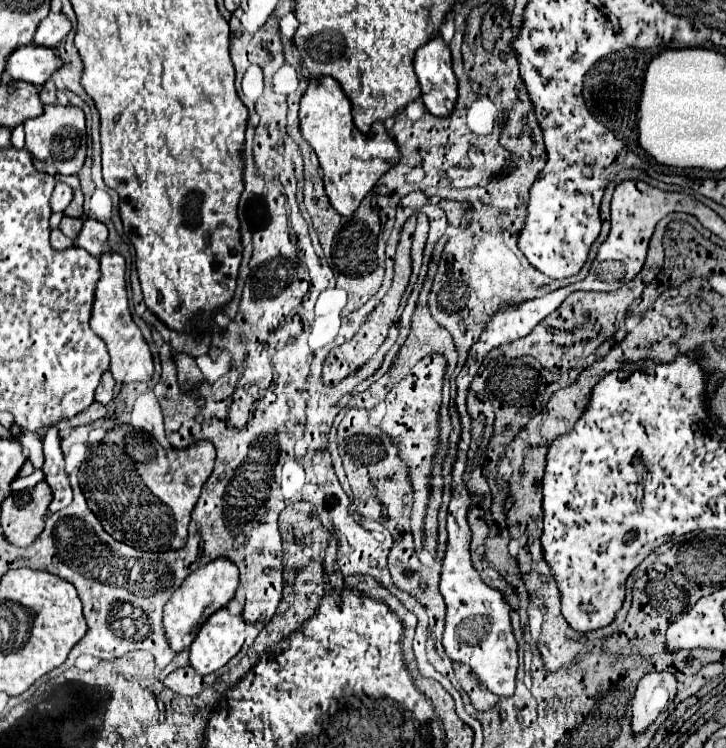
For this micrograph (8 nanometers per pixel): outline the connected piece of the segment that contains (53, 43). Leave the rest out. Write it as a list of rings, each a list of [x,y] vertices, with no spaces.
[[[49,14],[47,18],[41,20],[33,42],[39,46],[47,46],[47,48],[57,48],[59,42],[69,34],[71,30],[71,22],[65,14]]]

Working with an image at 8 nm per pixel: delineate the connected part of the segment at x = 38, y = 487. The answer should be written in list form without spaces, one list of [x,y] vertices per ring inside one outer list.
[[[41,480],[33,488],[21,490],[3,500],[1,528],[11,544],[29,546],[37,538],[45,526],[51,498],[51,488]]]

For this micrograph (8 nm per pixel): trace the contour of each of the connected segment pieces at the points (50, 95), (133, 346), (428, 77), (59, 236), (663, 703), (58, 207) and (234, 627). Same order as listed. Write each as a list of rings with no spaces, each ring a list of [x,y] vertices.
[[[47,80],[45,86],[41,86],[41,90],[39,90],[39,98],[41,98],[43,104],[55,104],[55,102],[57,102],[53,80]]]
[[[113,250],[103,252],[99,258],[101,278],[95,288],[95,304],[91,312],[91,328],[97,336],[101,336],[111,354],[111,374],[117,382],[129,384],[139,380],[151,380],[153,376],[153,356],[149,344],[145,342],[139,326],[133,322],[129,312],[127,284],[125,284],[125,258]]]
[[[441,34],[417,50],[415,74],[427,110],[435,116],[447,118],[457,102],[457,80],[451,70],[451,50]]]
[[[59,228],[51,230],[51,246],[53,246],[55,250],[65,250],[65,248],[71,248],[73,244],[75,244],[75,242],[73,242],[71,238],[63,236],[63,232],[61,232]]]
[[[649,672],[641,678],[633,698],[633,732],[645,730],[677,696],[677,678],[671,672]]]
[[[57,182],[55,190],[51,194],[51,212],[63,212],[69,206],[71,198],[73,198],[71,186],[65,182]]]
[[[227,608],[217,610],[201,626],[189,646],[191,666],[199,674],[211,674],[223,668],[245,642],[245,622],[241,616],[229,614]]]

